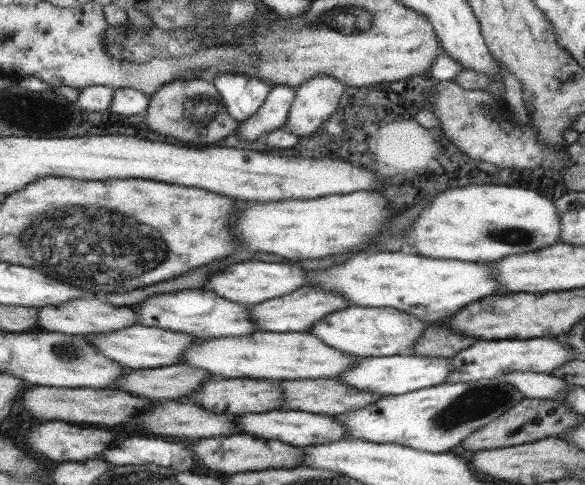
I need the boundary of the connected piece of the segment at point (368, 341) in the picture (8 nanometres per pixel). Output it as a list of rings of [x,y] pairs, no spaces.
[[[348,306],[332,312],[326,318],[316,322],[308,332],[323,340],[325,344],[336,348],[338,351],[366,357],[390,357],[403,353],[405,356],[412,353],[415,342],[423,334],[426,323],[408,315],[403,311],[387,307],[358,307]]]

